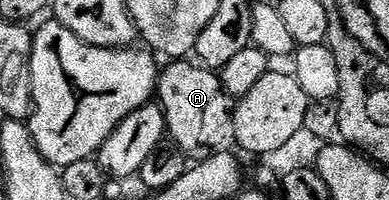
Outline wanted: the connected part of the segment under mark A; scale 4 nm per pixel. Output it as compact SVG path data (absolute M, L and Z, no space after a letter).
M173 61L168 66L160 72L155 92L156 102L165 115L168 138L173 138L178 149L193 161L209 159L226 150L233 139L235 100L225 91L220 74L196 61Z

